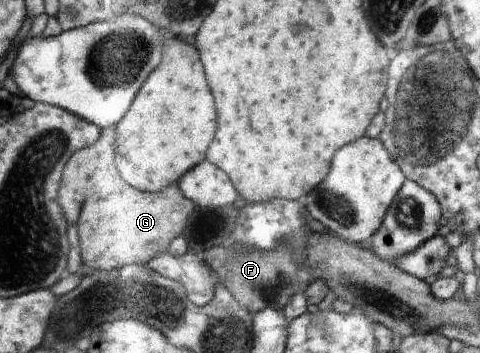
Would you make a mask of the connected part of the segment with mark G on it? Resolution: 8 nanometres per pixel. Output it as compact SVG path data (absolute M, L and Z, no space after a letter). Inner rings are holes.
M105 128L94 145L72 153L59 186L60 206L67 214L68 222L78 222L82 262L88 270L112 270L130 264L144 264L150 256L166 252L170 242L184 230L186 218L192 214L194 204L185 197L179 186L167 186L158 192L148 192L124 182L114 165L115 128Z

